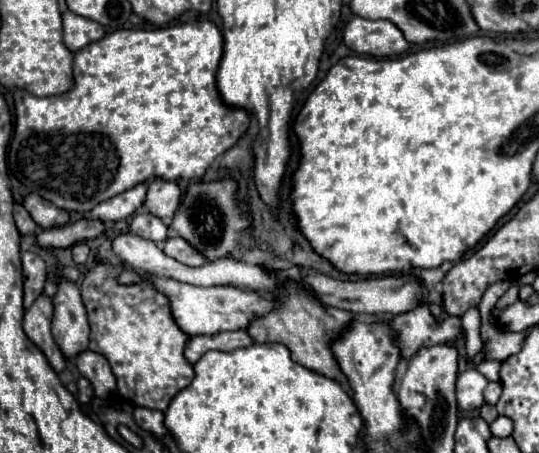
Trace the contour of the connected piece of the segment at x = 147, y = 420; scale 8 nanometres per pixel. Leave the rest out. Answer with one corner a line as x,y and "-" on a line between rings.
137,407
135,413
133,413
133,419
143,431
149,431
155,437
163,437
167,433
167,429
163,425
163,413
161,411
151,411
151,409
145,409
145,407

